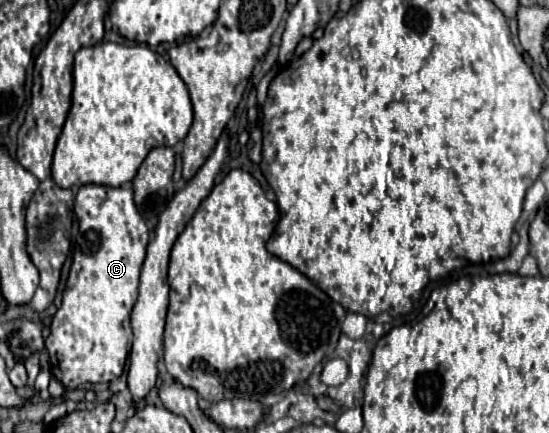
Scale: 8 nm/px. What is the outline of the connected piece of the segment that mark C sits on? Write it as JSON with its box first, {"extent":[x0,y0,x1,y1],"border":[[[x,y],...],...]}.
{"extent":[45,184,149,390],"border":[[[97,184],[81,186],[75,196],[75,214],[79,218],[79,234],[75,236],[73,264],[69,270],[67,286],[63,290],[61,306],[51,322],[51,336],[45,342],[45,348],[49,352],[51,374],[67,390],[75,390],[83,384],[107,384],[123,374],[123,366],[131,350],[129,314],[137,298],[139,272],[149,242],[147,224],[135,206],[133,190],[129,186],[121,188]]]}

